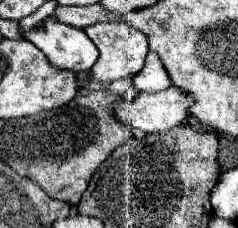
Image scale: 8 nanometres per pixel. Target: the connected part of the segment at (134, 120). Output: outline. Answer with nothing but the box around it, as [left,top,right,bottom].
[113,86,191,132]

